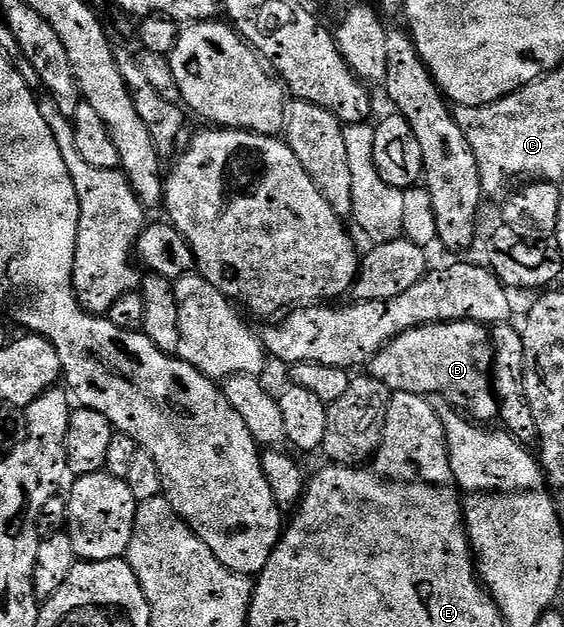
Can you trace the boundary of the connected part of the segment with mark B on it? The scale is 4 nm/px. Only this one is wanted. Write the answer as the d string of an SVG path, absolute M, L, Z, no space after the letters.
M469 321L456 323L429 323L416 329L408 329L400 333L380 353L376 353L368 364L368 374L376 381L388 385L393 393L403 391L404 393L416 393L427 397L442 395L438 397L450 397L446 395L459 395L462 398L461 410L471 420L482 425L493 424L498 416L498 398L494 396L492 386L492 360L494 348L488 338L488 331L483 324Z

